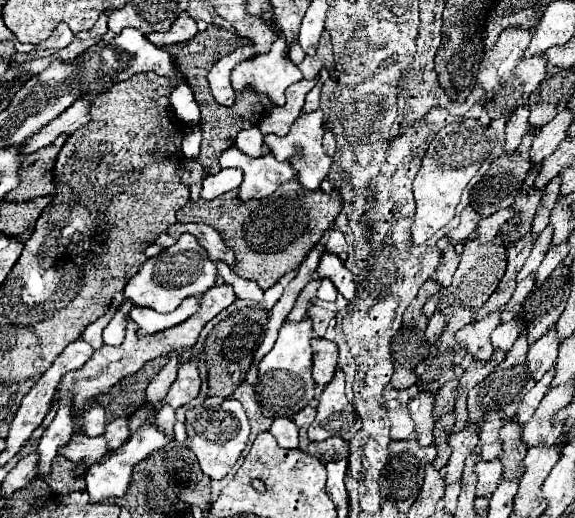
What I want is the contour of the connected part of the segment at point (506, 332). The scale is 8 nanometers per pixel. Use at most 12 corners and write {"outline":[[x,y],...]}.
{"outline":[[518,319],[498,325],[490,335],[492,347],[512,349],[522,331]]}

